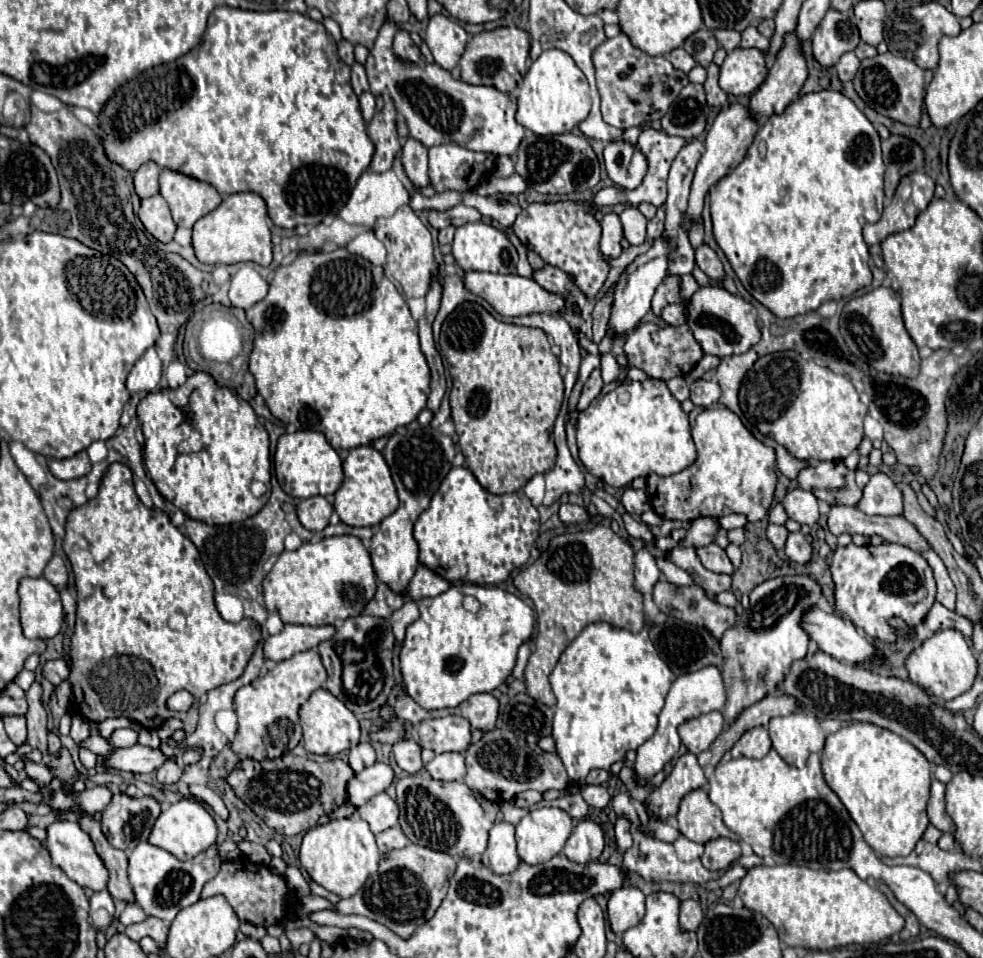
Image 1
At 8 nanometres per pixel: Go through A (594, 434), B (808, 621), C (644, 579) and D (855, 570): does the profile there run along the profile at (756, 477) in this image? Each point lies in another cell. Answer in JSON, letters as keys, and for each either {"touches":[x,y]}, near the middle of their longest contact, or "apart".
{"A":{"touches":[686,466]},"B":"apart","C":"apart","D":"apart"}

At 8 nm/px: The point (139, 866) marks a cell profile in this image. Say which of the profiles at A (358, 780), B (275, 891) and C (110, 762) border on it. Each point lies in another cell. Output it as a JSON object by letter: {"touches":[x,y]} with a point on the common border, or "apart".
{"A":"apart","B":{"touches":[211,878]},"C":"apart"}

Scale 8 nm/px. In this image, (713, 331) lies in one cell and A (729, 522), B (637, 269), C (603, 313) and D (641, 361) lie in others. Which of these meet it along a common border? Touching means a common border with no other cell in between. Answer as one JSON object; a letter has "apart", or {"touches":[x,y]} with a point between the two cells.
{"A":"apart","B":"apart","C":"apart","D":{"touches":[695,337]}}

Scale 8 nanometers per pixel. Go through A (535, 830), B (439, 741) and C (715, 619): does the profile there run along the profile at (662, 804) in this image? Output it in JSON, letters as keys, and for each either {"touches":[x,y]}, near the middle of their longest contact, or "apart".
{"A":"apart","B":"apart","C":"apart"}

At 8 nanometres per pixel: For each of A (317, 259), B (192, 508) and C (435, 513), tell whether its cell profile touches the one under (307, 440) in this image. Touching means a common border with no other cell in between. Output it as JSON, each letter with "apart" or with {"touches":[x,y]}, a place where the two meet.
{"A":{"touches":[323,434]},"B":{"touches":[272,467]},"C":"apart"}

